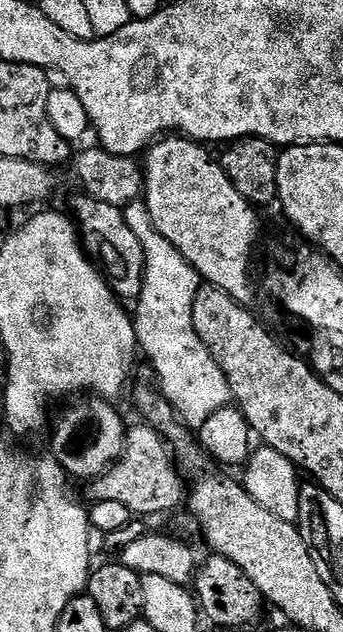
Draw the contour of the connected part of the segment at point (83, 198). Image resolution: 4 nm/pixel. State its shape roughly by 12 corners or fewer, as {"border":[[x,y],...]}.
{"border":[[79,194],[73,219],[111,291],[134,301],[145,254],[123,209]]}

